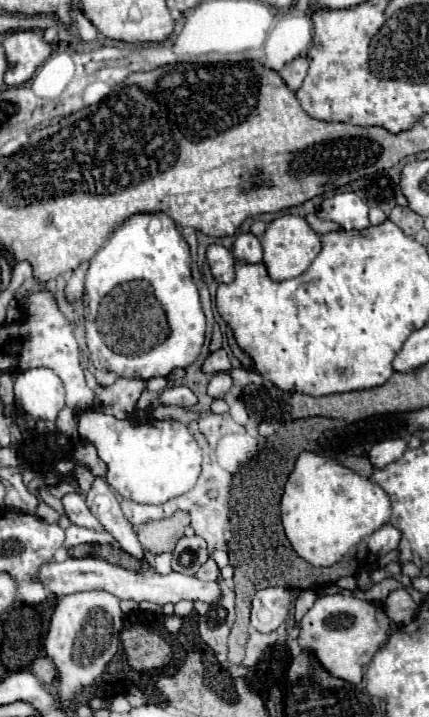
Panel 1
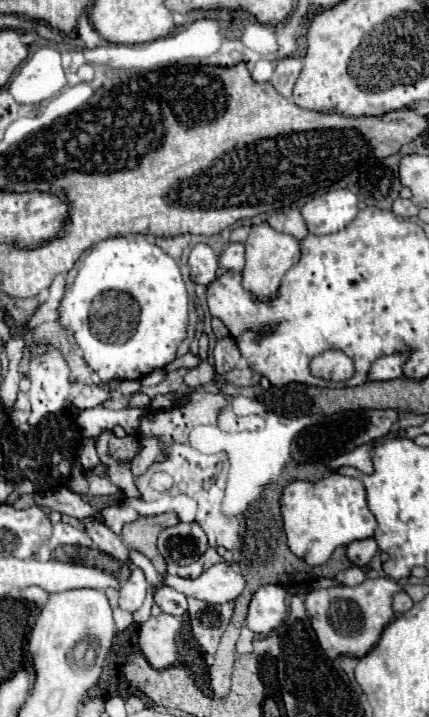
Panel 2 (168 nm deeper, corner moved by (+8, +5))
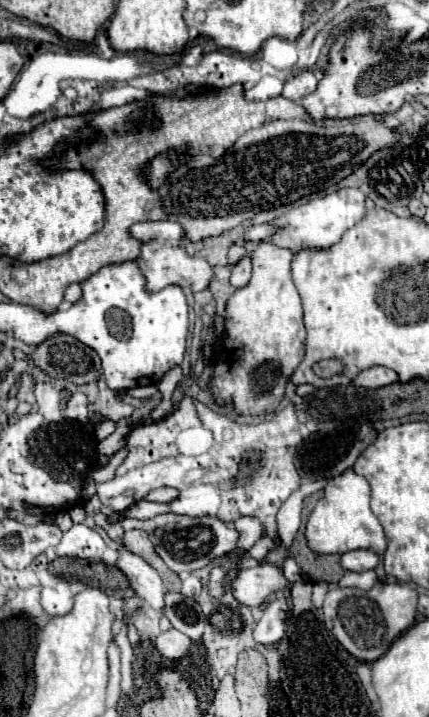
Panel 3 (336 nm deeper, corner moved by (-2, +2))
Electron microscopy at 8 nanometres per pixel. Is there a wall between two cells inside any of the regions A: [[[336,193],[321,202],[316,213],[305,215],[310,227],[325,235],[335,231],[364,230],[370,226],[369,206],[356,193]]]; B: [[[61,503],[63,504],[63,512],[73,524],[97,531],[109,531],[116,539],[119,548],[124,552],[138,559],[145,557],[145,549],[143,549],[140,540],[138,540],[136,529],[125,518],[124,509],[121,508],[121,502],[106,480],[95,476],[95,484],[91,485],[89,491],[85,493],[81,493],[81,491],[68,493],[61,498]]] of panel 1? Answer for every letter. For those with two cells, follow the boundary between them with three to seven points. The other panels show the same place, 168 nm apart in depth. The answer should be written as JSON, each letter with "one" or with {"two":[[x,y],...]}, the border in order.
{"A":{"two":[[315,213],[321,218],[335,221],[343,229]]},"B":{"two":[[84,493],[85,505],[103,529]]}}

